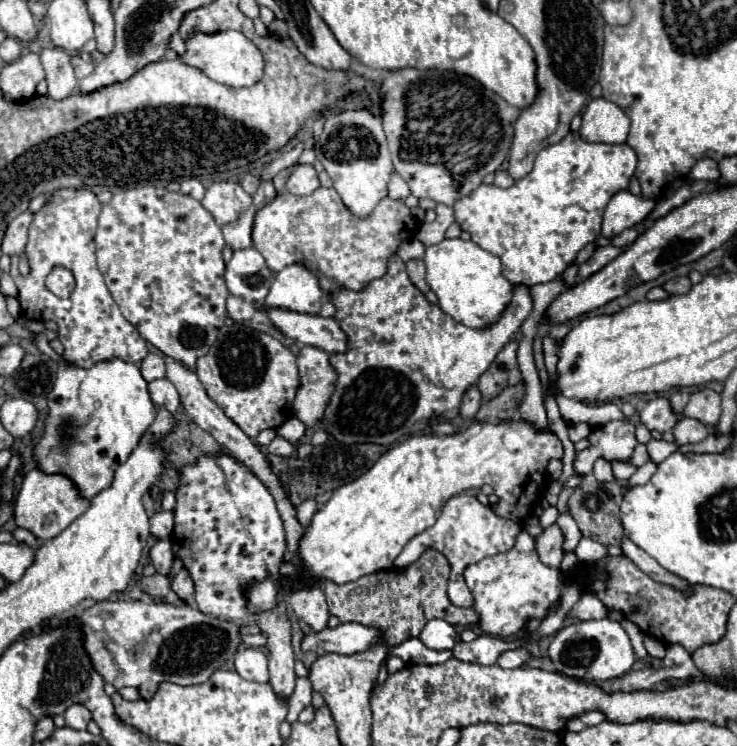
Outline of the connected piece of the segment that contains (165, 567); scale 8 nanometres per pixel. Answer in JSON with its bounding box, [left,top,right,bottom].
[150,540,174,574]

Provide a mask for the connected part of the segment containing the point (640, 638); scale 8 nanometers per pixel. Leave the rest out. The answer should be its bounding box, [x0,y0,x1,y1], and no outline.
[622,618,648,658]

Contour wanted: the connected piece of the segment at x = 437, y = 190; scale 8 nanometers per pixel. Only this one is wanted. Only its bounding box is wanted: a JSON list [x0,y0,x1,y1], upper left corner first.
[380,68,520,206]

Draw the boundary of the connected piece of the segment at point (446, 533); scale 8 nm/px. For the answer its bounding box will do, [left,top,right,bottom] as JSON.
[394,494,520,606]

